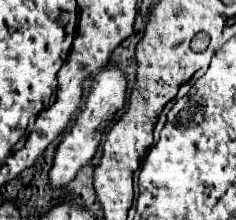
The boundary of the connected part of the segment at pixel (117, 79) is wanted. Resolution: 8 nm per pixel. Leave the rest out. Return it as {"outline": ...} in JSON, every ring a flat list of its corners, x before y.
{"outline":[[117,66,105,68,93,76,93,84,89,88,83,110,75,118,75,124,71,126,69,134,65,134,63,142,57,146,53,168,49,172,49,180,51,180,53,188,61,188,61,186,69,184,75,178,75,174,81,170,81,166,85,166,93,158,93,154,101,142,103,130,113,120,113,116,125,106,125,90,127,90,127,76]]}

